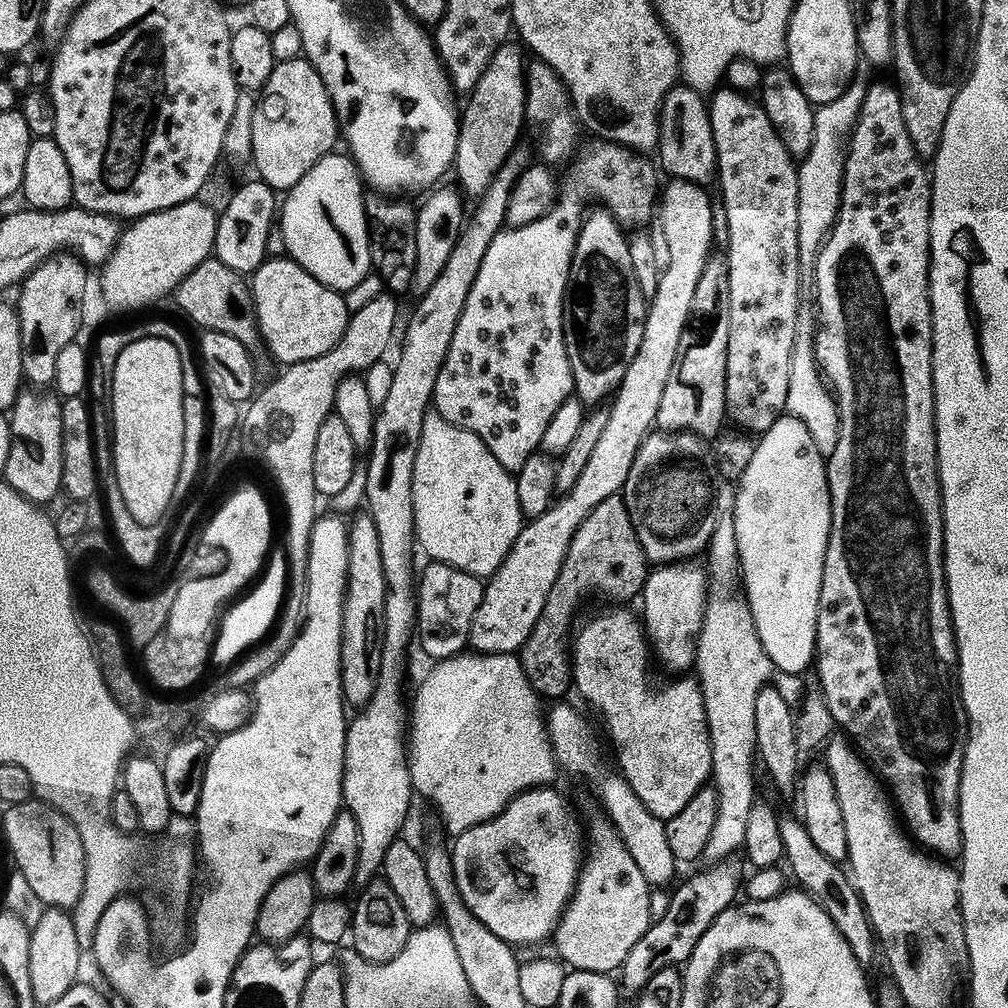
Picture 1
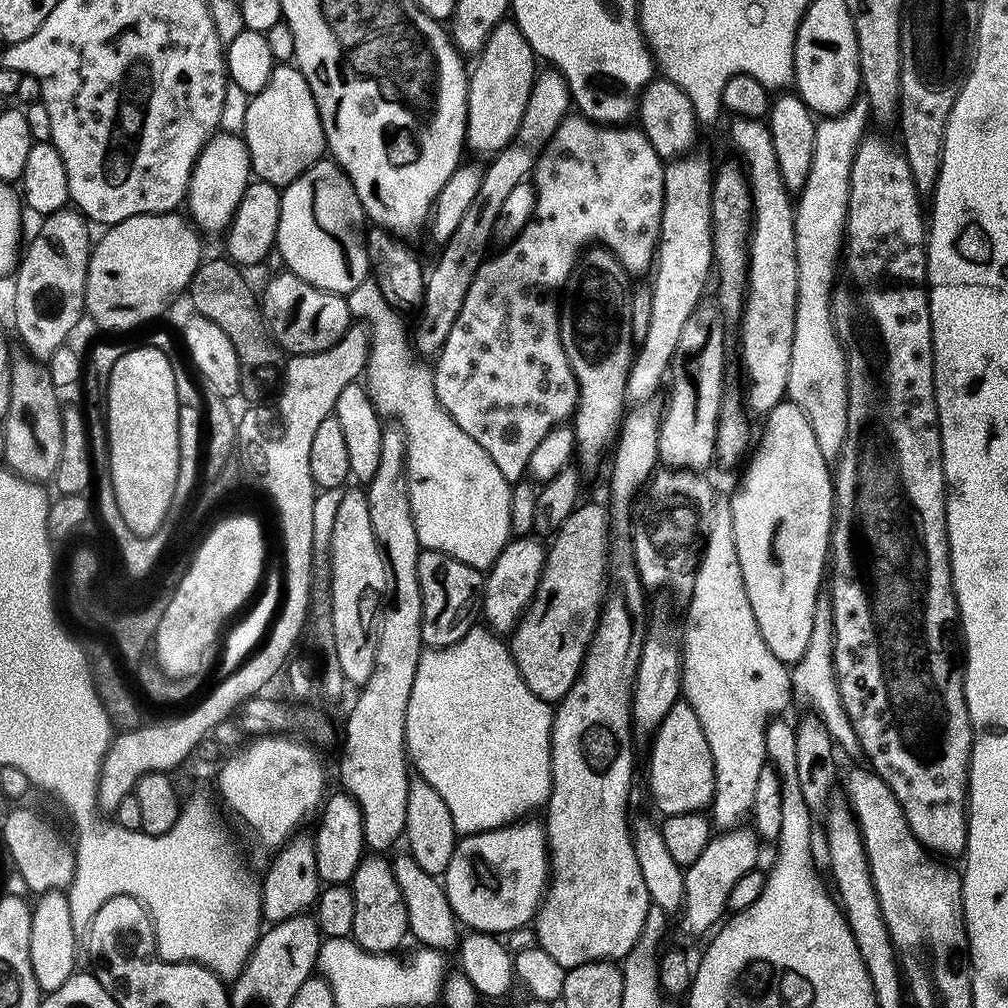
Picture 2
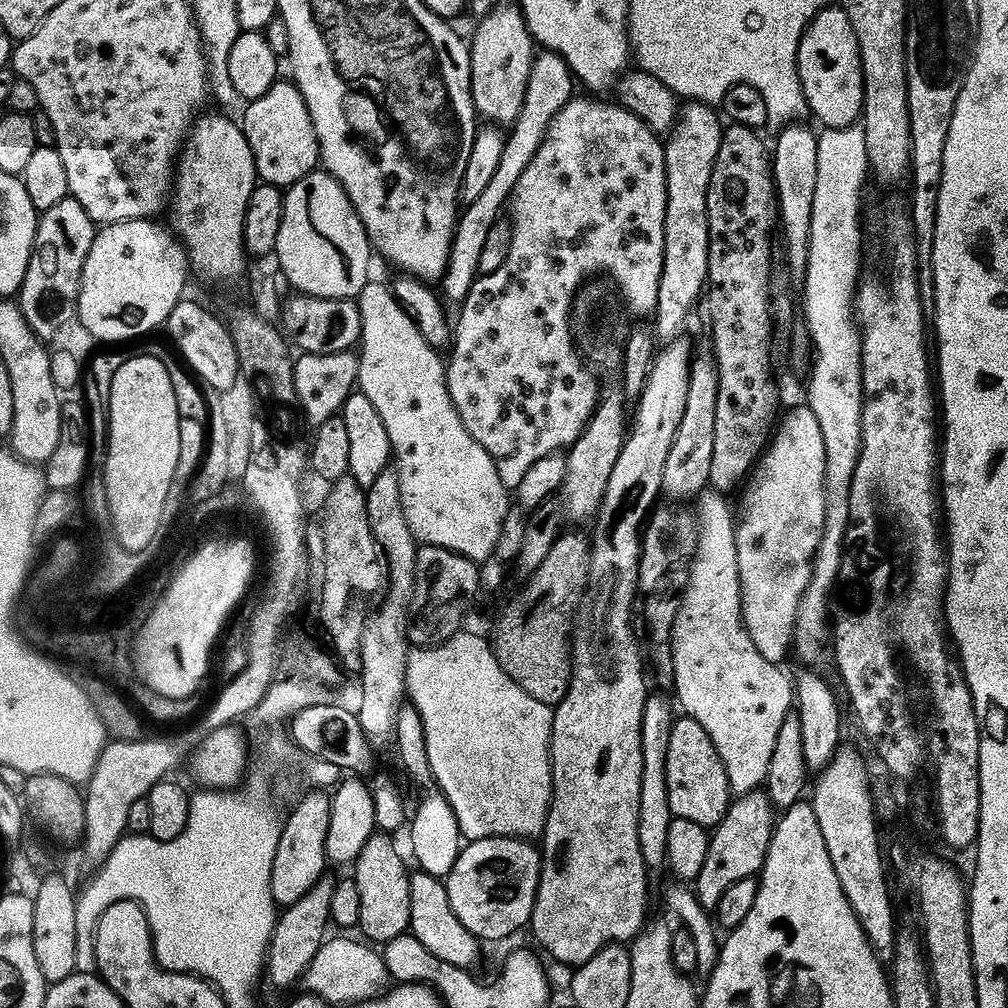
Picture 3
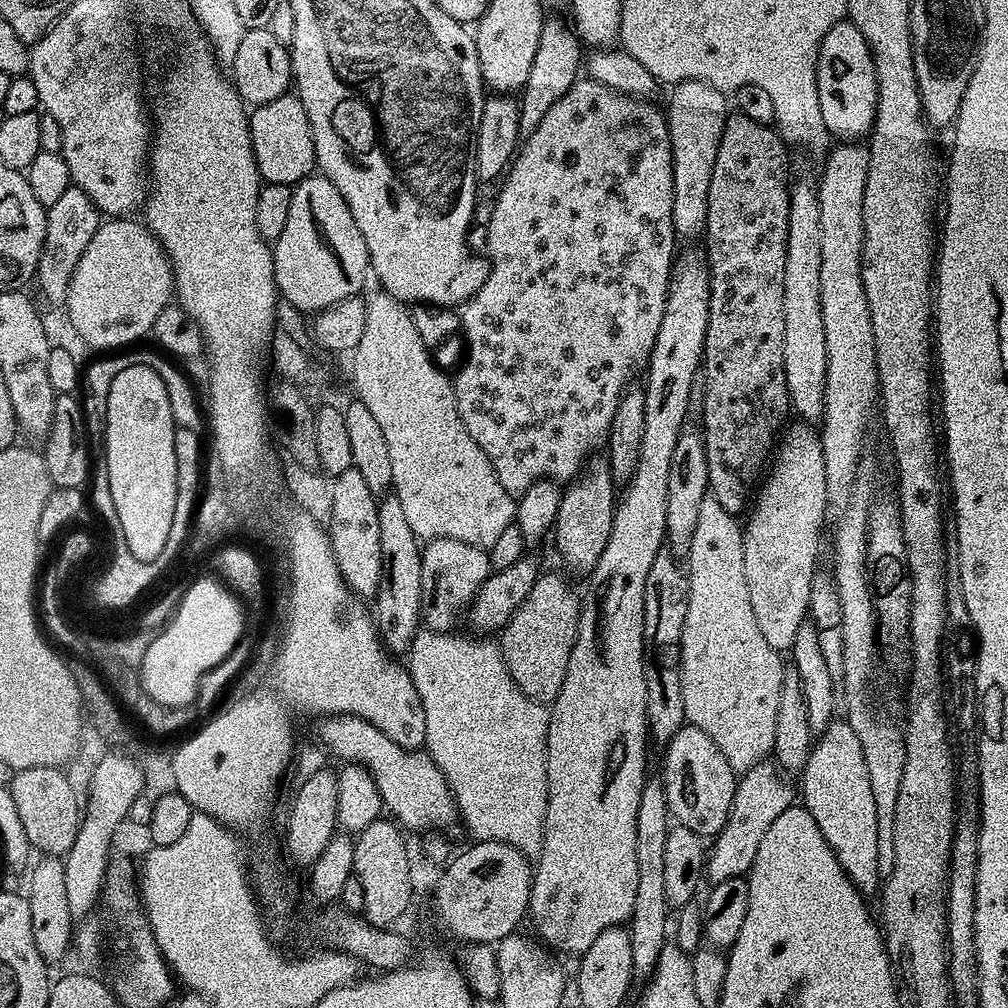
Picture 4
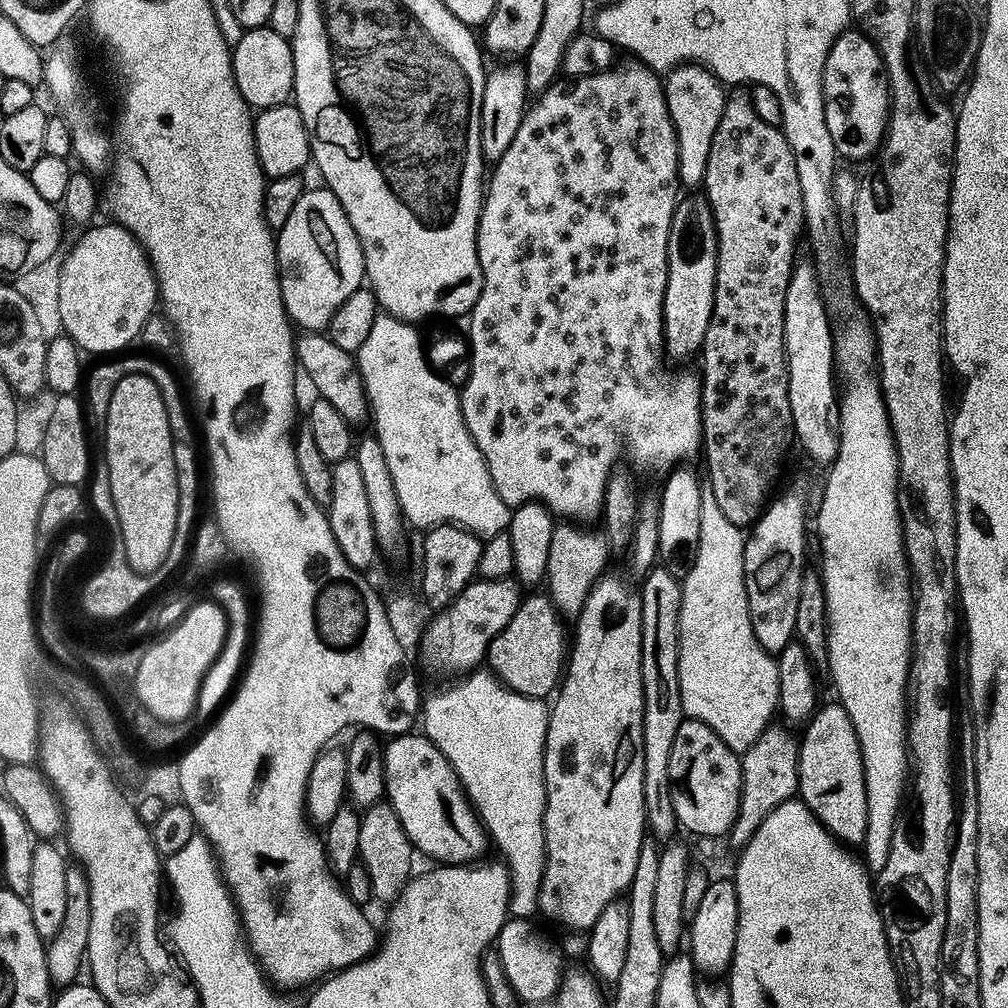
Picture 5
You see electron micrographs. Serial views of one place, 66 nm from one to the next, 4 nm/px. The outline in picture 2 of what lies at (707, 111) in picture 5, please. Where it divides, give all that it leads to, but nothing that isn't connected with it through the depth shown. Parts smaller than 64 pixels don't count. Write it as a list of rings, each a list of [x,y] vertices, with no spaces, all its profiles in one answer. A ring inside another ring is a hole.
[[[699,150],[693,151],[691,154],[685,154],[669,163],[664,170],[664,201],[662,202],[662,222],[660,223],[660,242],[656,250],[656,259],[654,261],[654,273],[656,277],[651,277],[650,283],[653,290],[653,309],[650,315],[650,328],[647,331],[646,340],[639,344],[635,349],[632,357],[632,369],[628,372],[628,392],[627,399],[632,402],[648,402],[653,399],[652,395],[656,390],[661,388],[665,378],[669,375],[672,355],[676,353],[678,346],[678,338],[682,335],[682,326],[686,326],[686,318],[690,318],[690,314],[701,303],[704,292],[704,283],[709,283],[710,273],[713,271],[712,262],[712,177],[714,175],[714,163],[704,152]]]

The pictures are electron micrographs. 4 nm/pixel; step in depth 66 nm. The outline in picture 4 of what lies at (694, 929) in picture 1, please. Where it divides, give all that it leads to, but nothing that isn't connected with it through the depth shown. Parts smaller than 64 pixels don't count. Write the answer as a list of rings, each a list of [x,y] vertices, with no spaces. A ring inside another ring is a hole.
[[[768,763],[755,764],[749,772],[739,777],[728,820],[724,823],[724,829],[716,833],[711,841],[706,856],[706,876],[707,879],[709,876],[713,885],[726,879],[743,877],[751,869],[766,830],[770,830],[774,818],[778,818],[778,814],[782,814],[793,803],[791,790],[780,781],[781,773],[777,765]]]

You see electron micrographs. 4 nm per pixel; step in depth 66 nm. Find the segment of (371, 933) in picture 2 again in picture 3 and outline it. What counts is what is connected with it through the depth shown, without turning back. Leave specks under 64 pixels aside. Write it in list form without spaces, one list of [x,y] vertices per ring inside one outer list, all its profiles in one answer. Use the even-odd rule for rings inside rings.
[[[373,833],[352,865],[352,886],[358,890],[359,935],[376,946],[383,946],[388,940],[409,931],[410,874],[391,840],[387,833]]]

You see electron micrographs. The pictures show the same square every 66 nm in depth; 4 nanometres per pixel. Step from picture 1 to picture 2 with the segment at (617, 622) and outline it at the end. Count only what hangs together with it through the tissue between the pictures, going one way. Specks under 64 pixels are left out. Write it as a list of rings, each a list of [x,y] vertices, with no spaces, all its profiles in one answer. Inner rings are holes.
[[[686,702],[677,703],[668,711],[668,717],[661,722],[651,737],[652,753],[648,756],[648,792],[656,803],[661,817],[687,812],[700,812],[712,803],[714,794],[714,758],[710,754],[710,746],[706,742],[706,734],[698,722],[698,714]]]

